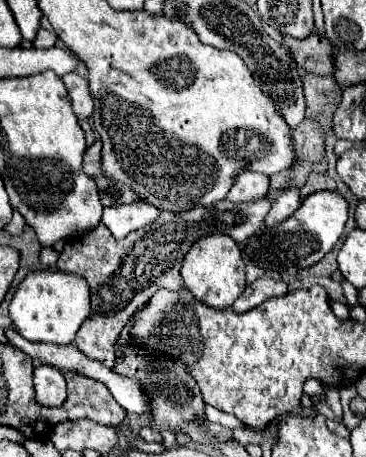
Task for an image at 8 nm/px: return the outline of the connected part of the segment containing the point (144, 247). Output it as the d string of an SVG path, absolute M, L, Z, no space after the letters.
M261 198L257 202L239 202L239 204L229 200L219 200L217 204L205 208L193 208L181 214L161 212L161 216L153 224L149 224L149 228L131 232L123 240L115 240L109 228L101 222L97 228L93 228L93 232L67 242L63 252L59 254L57 268L61 272L83 276L91 286L91 316L77 332L75 338L77 348L85 356L99 360L109 370L113 370L115 366L113 346L123 326L129 322L131 314L141 304L149 302L149 298L157 290L165 288L177 292L183 286L179 270L189 246L201 236L213 232L229 234L235 242L247 242L263 226L269 208L271 208L269 198Z

